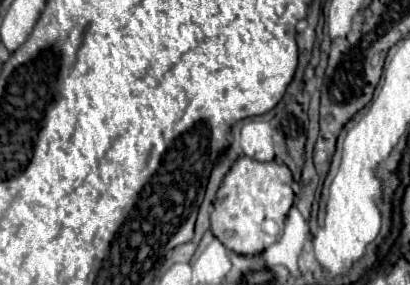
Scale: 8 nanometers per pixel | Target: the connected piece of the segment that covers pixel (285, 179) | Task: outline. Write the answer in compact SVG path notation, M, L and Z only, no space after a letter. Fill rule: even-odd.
M239 157L217 191L215 209L211 213L213 235L235 253L255 253L273 245L283 233L283 221L293 205L293 177L285 163L255 161Z

